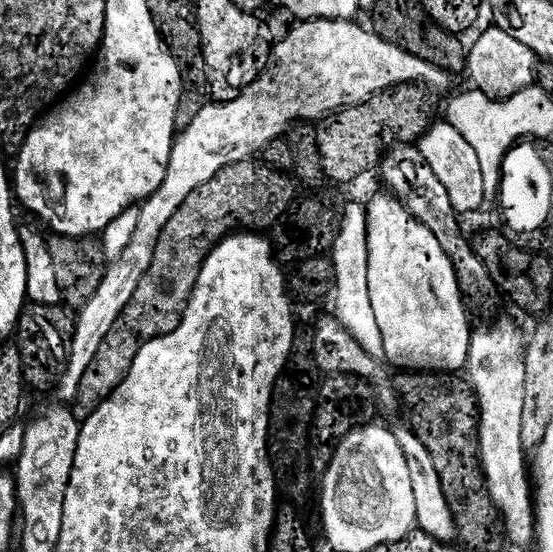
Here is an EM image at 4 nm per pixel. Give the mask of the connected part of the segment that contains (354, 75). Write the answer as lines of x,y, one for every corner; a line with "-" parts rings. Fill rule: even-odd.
303,20
295,23
295,28
275,43
272,48
270,67
258,77
252,86
248,86
235,98
225,102
210,102
207,108
202,108
190,120
186,129
177,133
174,149
170,155
170,165
164,174
164,182
151,194
138,208
140,222
136,222
136,230
124,246
124,250
107,267
106,277
100,282
100,290
92,294
92,302
80,309
74,325
74,337
70,347
70,361
66,372
58,382
56,395
59,401
73,401
74,395
80,390
80,378
96,362
96,354
100,354
100,346
108,338
112,326
124,314
124,310
132,302
136,289
140,287
152,266
152,258
157,254
157,246
160,242
160,234
164,234
164,226
168,226
170,215
175,209
184,206
188,198
204,182
212,182
220,170
232,166
241,160
249,160
257,157
257,152
265,153
275,140
285,137
291,126
299,122
318,122
323,118
329,118
344,108
351,108
368,98
372,98
381,92
388,92
392,88
399,88
402,84
419,84
427,89
446,88
452,80
451,73
443,68
432,66
420,58
416,58
405,48
399,46
393,40
386,40
369,27
361,28
354,20

